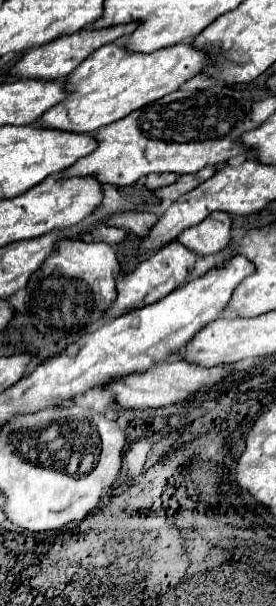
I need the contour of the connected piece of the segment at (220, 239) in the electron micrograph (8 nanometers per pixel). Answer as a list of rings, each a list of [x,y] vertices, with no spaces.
[[[214,212],[200,224],[186,228],[178,238],[196,254],[218,254],[232,240],[232,218],[226,212]]]

